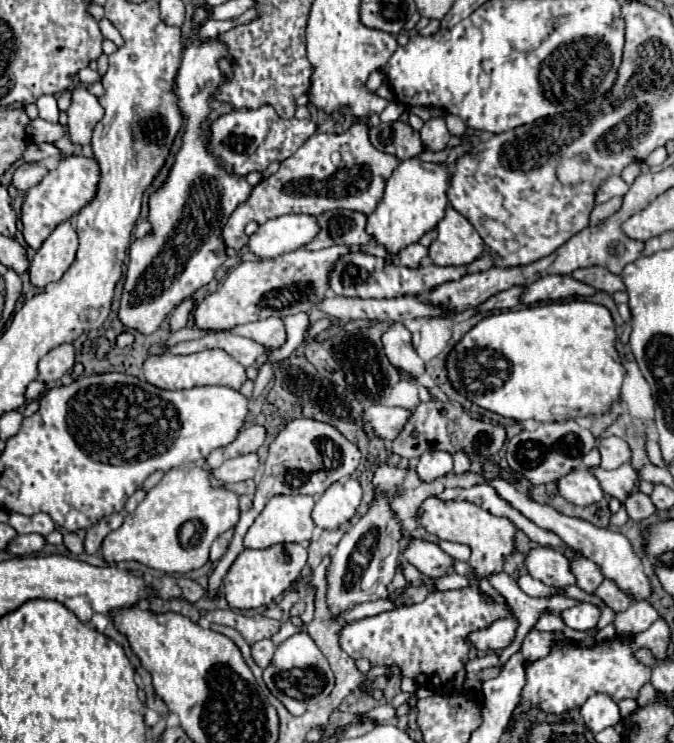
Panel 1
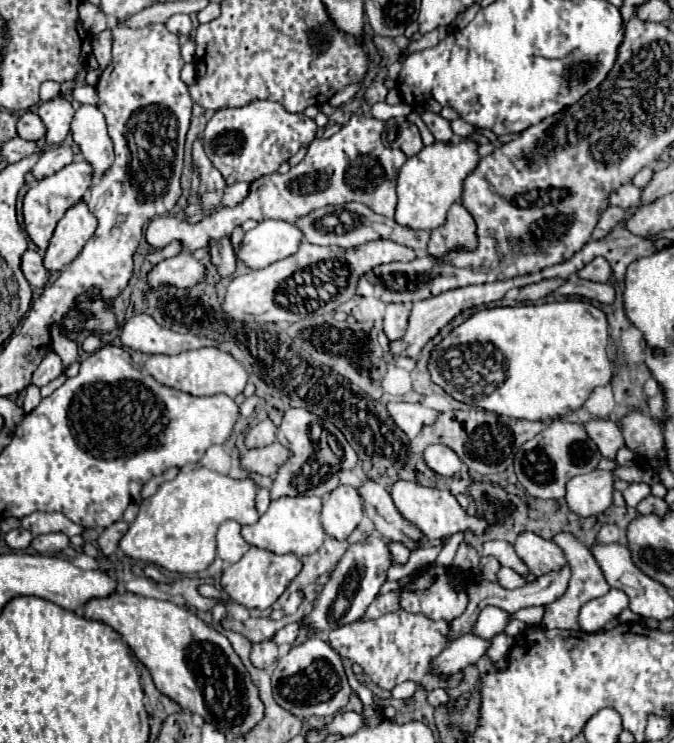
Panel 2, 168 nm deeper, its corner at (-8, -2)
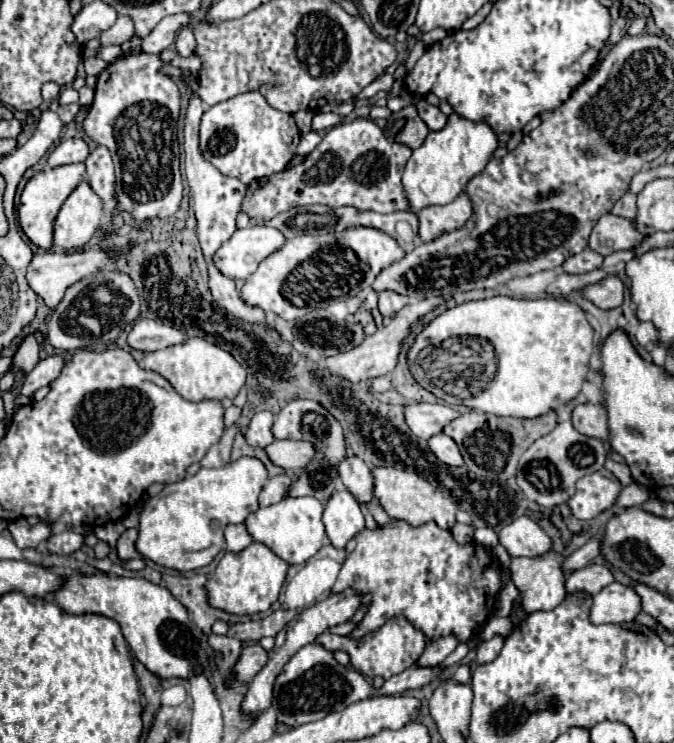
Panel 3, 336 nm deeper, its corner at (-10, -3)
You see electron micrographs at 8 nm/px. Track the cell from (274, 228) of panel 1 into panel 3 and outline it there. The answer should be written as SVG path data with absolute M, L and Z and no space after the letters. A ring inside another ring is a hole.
M268 225L238 229L232 239L216 251L216 267L232 279L246 279L266 257L282 249L284 243L286 237Z

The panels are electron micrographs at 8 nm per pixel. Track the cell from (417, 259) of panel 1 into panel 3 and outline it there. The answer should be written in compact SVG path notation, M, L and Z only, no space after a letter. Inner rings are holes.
M358 227L344 235L302 235L286 241L286 245L264 259L258 269L244 281L240 297L246 305L260 307L264 313L276 313L286 321L302 319L302 311L310 309L312 293L320 301L348 299L360 289L372 285L374 277L404 257L404 249L382 231Z

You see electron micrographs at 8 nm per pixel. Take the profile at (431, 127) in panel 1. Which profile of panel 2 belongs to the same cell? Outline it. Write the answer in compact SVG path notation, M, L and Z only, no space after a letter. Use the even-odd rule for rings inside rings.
M418 108L418 112L420 112L424 124L430 128L430 132L434 134L436 140L442 140L442 142L452 140L454 132L452 132L448 120L444 120L440 114L434 114L434 112L430 112L430 110L420 110L420 108Z

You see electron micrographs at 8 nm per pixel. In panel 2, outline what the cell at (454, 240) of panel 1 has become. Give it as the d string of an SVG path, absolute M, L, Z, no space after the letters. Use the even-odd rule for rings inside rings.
M452 204L446 222L430 232L428 252L436 258L456 248L476 248L476 224L470 212L460 204Z

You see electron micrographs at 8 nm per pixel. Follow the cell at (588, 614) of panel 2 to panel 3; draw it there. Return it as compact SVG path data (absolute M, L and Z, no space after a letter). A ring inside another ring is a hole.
M612 583L592 599L590 621L594 625L626 623L634 621L638 613L640 613L640 597L634 593L634 589L620 583Z

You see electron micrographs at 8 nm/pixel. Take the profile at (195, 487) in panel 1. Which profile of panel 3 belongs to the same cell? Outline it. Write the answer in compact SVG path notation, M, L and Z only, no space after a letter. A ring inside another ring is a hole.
M242 457L228 463L228 467L202 467L196 475L166 485L162 493L148 499L140 513L138 553L180 573L206 567L224 549L224 527L228 523L244 523L258 509L258 495L266 479L266 469L258 459Z

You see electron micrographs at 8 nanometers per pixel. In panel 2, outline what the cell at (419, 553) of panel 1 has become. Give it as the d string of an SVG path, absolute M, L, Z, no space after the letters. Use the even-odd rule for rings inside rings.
M364 480L358 488L362 504L364 504L364 512L370 516L370 520L374 522L376 530L386 538L386 540L394 540L394 542L404 542L410 550L418 548L418 540L422 538L420 530L416 526L412 526L410 522L406 522L396 506L392 504L392 498L388 494L388 490L384 486L380 486L374 480Z

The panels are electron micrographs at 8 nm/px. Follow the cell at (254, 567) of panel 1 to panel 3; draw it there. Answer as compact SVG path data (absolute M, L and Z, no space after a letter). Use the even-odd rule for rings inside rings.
M252 543L240 553L224 553L214 575L208 579L208 599L214 607L236 615L254 615L268 611L280 595L288 567L290 565L284 559L274 555L262 543Z

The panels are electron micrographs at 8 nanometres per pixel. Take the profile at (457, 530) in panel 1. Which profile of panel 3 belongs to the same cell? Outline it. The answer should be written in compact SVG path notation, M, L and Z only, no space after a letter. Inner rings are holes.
M376 467L374 471L374 495L378 497L382 509L398 521L406 521L412 527L426 525L434 521L440 529L452 529L456 525L456 503L440 489L430 485L426 479L398 469Z

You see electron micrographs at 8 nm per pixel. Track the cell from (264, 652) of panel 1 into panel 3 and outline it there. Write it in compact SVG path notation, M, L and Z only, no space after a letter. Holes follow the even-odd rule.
M260 643L246 645L242 649L242 655L240 655L238 663L236 663L236 675L242 681L250 683L254 679L254 675L266 665L266 661L268 661L268 653Z

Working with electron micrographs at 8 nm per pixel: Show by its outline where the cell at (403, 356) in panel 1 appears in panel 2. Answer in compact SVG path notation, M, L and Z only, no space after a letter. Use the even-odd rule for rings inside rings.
M386 304L386 314L384 314L384 332L390 340L398 340L408 322L410 310L404 304Z

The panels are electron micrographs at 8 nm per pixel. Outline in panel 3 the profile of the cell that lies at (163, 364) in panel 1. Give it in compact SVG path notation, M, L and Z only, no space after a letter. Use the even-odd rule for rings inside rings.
M186 339L182 345L146 353L140 365L168 379L168 383L188 401L206 401L206 399L222 401L226 397L234 399L246 383L246 369L228 351L204 339Z

